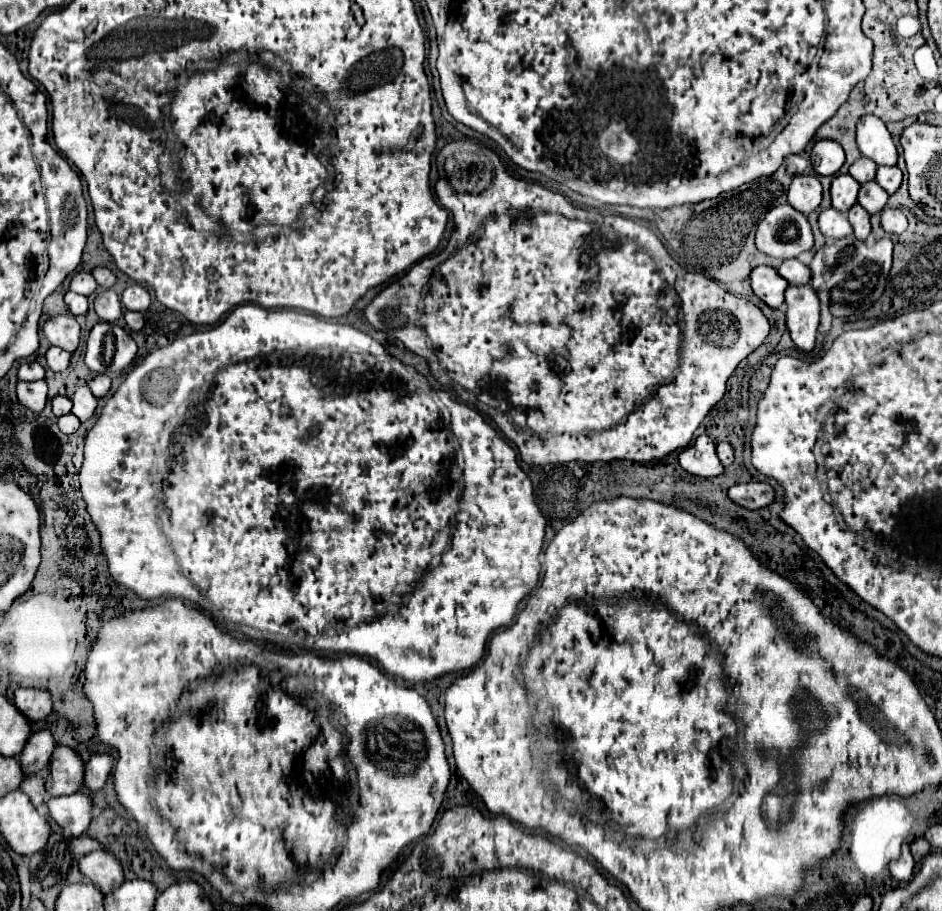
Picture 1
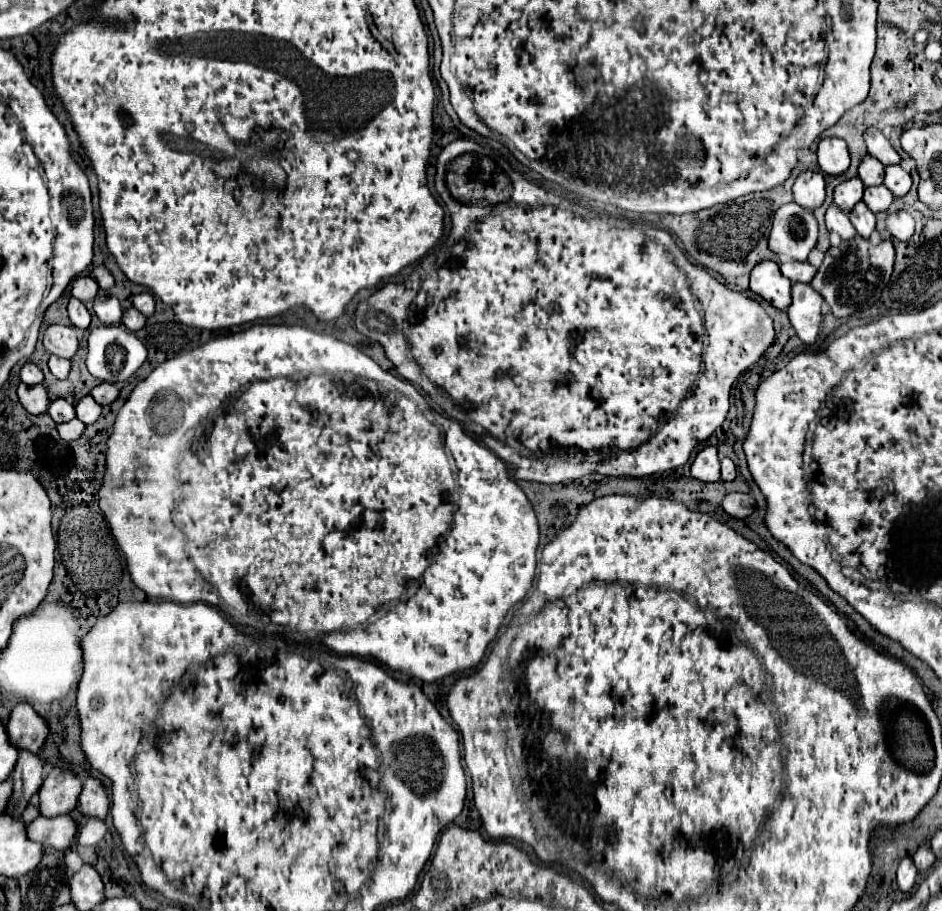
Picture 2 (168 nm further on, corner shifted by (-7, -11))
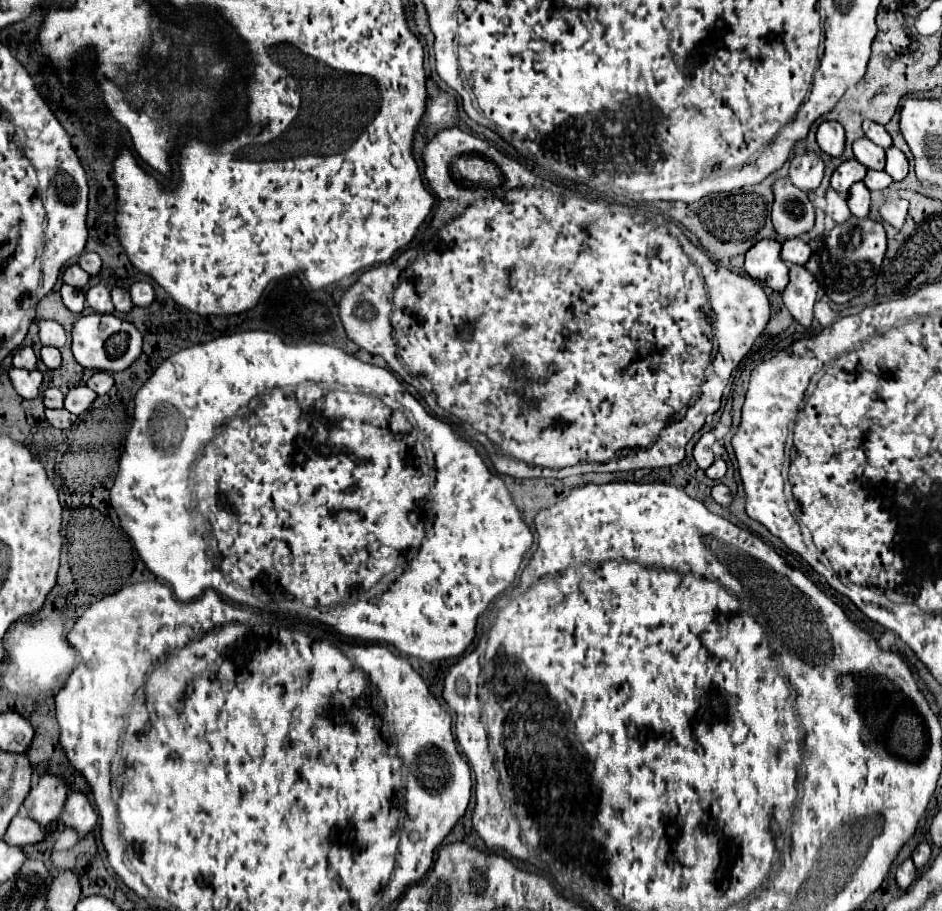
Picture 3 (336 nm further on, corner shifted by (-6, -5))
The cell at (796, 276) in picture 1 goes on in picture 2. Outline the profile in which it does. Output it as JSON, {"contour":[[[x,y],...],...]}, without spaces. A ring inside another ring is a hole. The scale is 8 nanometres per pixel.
{"contour":[[[784,261],[780,263],[780,271],[794,283],[810,283],[816,267],[812,267],[808,261]]]}

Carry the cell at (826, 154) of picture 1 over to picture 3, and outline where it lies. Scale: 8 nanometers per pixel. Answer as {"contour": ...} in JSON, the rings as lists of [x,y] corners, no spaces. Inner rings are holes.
{"contour":[[[823,121],[817,129],[817,143],[823,153],[839,157],[845,149],[845,131],[837,121]]]}

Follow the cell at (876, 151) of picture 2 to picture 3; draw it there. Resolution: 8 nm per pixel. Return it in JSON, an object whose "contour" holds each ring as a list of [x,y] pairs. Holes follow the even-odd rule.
{"contour":[[[865,121],[863,123],[863,131],[865,131],[865,137],[869,137],[875,145],[883,147],[883,149],[889,149],[893,145],[891,141],[891,135],[885,131],[883,125],[879,123],[873,123],[873,121]]]}

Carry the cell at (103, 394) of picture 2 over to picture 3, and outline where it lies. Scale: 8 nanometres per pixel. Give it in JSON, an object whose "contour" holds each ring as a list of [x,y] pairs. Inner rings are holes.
{"contour":[[[97,371],[89,381],[87,385],[97,393],[97,395],[105,395],[109,393],[109,389],[113,387],[113,377],[109,373],[103,373],[103,371]]]}

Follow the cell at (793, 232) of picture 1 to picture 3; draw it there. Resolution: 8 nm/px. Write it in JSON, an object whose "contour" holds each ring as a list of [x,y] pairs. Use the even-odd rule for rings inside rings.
{"contour":[[[779,179],[773,185],[773,193],[775,203],[771,217],[777,235],[793,239],[809,233],[815,225],[815,211],[807,193],[801,193],[797,187],[793,187],[789,179]]]}

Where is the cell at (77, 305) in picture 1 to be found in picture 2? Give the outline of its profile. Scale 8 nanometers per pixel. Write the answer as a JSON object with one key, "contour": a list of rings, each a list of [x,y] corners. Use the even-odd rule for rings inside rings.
{"contour":[[[70,297],[70,303],[68,303],[68,317],[70,317],[72,325],[76,325],[80,329],[88,329],[88,325],[90,325],[88,307],[82,301],[74,299],[74,297]]]}

